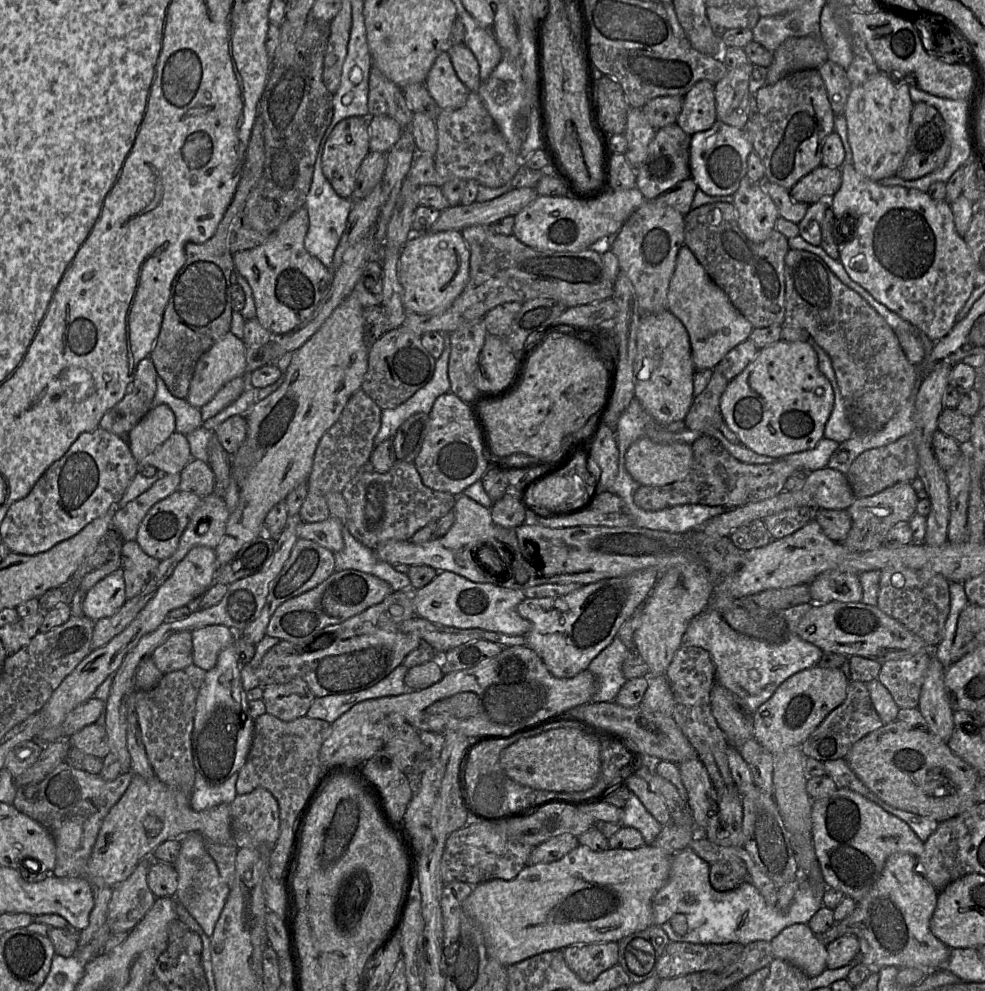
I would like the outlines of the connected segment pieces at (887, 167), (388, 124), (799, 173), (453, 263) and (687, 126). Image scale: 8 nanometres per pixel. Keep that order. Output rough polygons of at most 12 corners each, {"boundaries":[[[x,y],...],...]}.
{"boundaries":[[[880,71],[843,115],[852,165],[874,182],[909,147],[909,85]],[[387,115],[367,119],[370,151],[387,153],[402,127]],[[818,69],[755,93],[745,131],[765,181],[822,165],[834,113]],[[457,230],[413,233],[400,251],[406,311],[439,314],[469,280]],[[698,81],[676,123],[689,135],[717,121],[715,84]]]}

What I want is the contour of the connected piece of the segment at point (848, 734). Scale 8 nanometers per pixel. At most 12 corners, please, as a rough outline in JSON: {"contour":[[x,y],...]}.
{"contour":[[866,683],[843,703],[802,742],[805,758],[845,759],[884,723]]}

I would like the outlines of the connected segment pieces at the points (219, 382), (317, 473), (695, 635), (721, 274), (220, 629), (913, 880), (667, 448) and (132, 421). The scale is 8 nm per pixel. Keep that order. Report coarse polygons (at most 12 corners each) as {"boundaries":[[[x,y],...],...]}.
{"boundaries":[[[230,331],[197,362],[186,400],[200,409],[247,371]],[[362,389],[318,442],[298,513],[330,517],[342,492],[369,461],[380,407]],[[713,607],[687,645],[751,715],[823,651],[798,635],[772,644],[733,630]],[[734,206],[685,215],[684,243],[754,328],[784,325],[784,259]],[[208,625],[192,632],[193,664],[208,671],[235,643],[234,631]],[[891,855],[838,936],[867,940],[874,967],[938,970],[937,891]],[[641,437],[628,448],[625,467],[640,485],[683,479],[692,445]],[[149,357],[99,427],[125,436],[150,411],[157,372]]]}

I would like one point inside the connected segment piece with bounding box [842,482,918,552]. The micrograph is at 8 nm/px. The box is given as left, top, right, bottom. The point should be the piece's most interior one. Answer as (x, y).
(872, 517)

